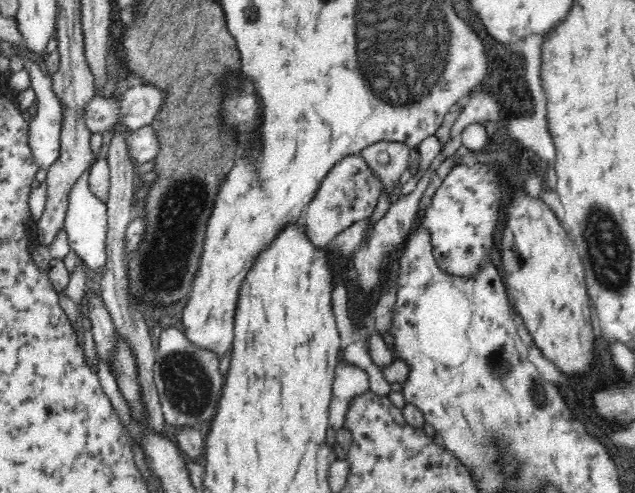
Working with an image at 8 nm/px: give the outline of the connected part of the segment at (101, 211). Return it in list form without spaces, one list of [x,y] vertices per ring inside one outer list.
[[[88,171],[79,176],[78,184],[69,192],[69,203],[63,227],[68,234],[71,248],[88,268],[94,270],[93,277],[98,271],[102,273],[104,262],[106,262],[107,205],[90,190]]]

